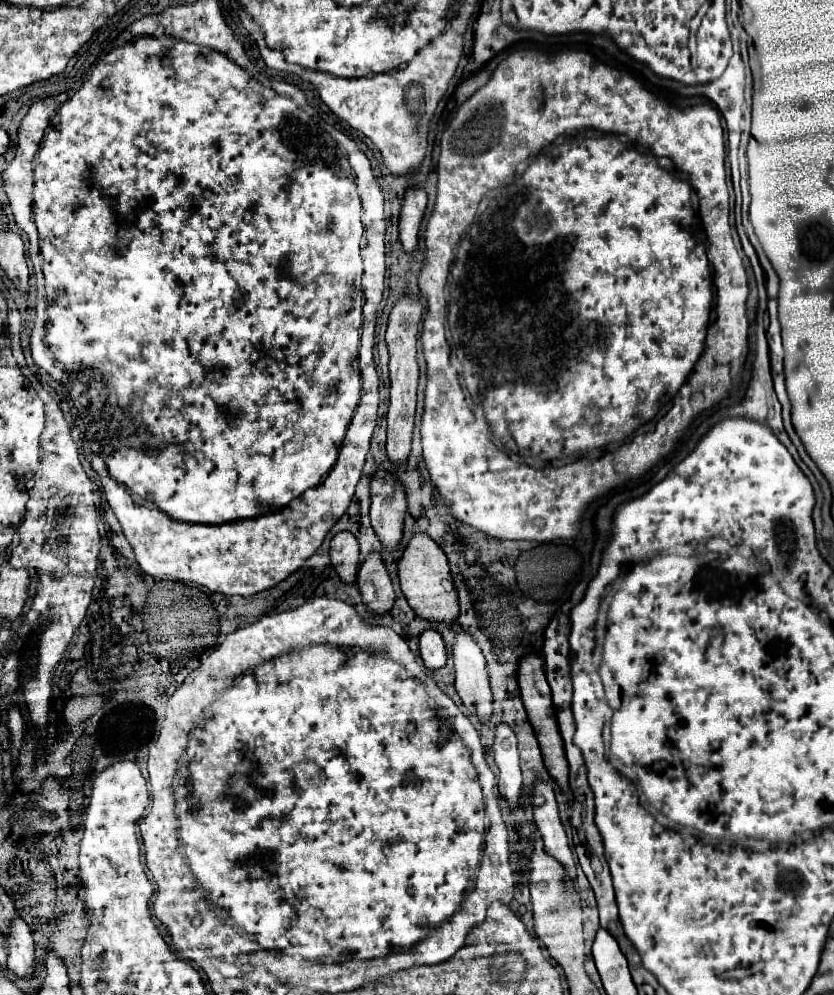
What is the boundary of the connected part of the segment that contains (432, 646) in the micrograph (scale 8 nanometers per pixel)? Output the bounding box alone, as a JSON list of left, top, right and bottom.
[419,629,447,671]

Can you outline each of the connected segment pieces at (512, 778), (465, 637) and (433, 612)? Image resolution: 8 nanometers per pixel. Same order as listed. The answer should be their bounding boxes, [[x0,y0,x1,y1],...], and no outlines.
[[493,725,521,807],[453,631,493,723],[399,533,459,625]]

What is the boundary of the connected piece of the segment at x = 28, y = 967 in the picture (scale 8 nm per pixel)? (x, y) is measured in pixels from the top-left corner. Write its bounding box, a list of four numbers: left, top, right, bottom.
[7,915,35,979]

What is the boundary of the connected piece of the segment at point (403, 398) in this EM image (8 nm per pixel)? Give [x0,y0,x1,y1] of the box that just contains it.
[387,297,425,465]

